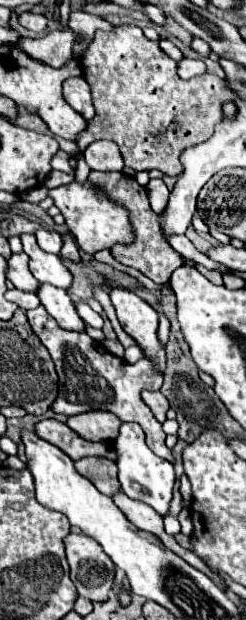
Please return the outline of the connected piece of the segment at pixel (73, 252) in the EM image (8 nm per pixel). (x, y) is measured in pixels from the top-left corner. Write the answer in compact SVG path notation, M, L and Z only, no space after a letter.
M62 233L62 241L64 241L64 245L62 245L60 253L62 253L66 259L80 261L80 251L78 251L78 245L76 245L74 237L72 237L70 233Z

